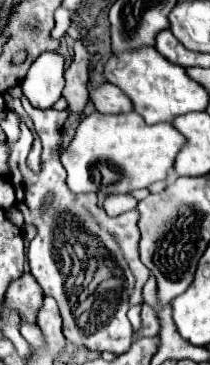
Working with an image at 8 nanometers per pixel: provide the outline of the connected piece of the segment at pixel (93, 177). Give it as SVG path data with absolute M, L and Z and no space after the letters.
M91 112L81 120L77 132L67 148L61 150L61 164L67 170L67 186L71 192L101 192L101 194L129 194L137 188L147 188L157 180L167 178L177 152L185 144L185 136L171 124L147 124L137 112L129 114L101 114Z

